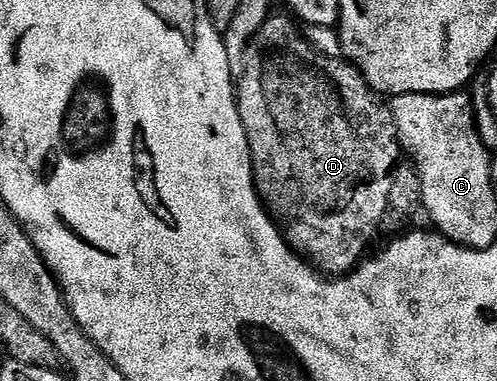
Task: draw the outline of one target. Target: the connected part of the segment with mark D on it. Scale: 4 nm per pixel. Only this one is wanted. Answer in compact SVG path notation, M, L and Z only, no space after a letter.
M289 20L283 21L278 26L277 32L262 30L251 41L243 65L245 73L242 76L240 73L239 83L235 88L237 109L249 139L249 153L253 159L253 181L257 184L257 195L261 197L261 203L265 205L269 215L273 217L277 227L280 228L285 243L298 256L308 261L316 271L329 278L340 278L352 272L361 263L366 255L365 247L368 246L369 239L376 234L381 220L383 224L386 219L389 211L389 199L391 198L391 182L393 181L394 171L402 159L403 149L401 140L397 136L395 118L390 105L383 102L382 97L366 85L365 77L357 71L352 63L336 56L324 56L323 53L316 52L313 45L302 33L300 36L299 33L293 32L294 21Z

